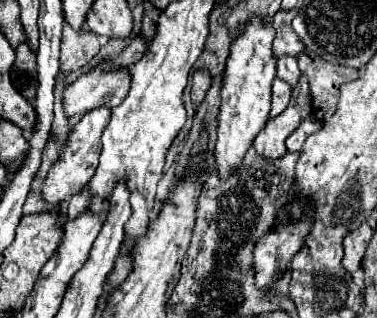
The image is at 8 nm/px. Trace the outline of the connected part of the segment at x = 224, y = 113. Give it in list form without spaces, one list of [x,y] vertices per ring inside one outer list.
[[[253,17],[247,21],[243,33],[237,37],[237,41],[231,45],[231,55],[227,59],[227,69],[223,75],[223,87],[221,87],[221,111],[219,111],[219,127],[217,127],[217,145],[215,145],[215,163],[219,169],[219,177],[227,179],[231,173],[241,165],[241,159],[245,151],[253,145],[253,139],[259,135],[259,131],[265,127],[269,119],[269,107],[271,107],[271,83],[277,75],[277,59],[273,55],[271,43],[273,43],[275,29],[269,21]]]

